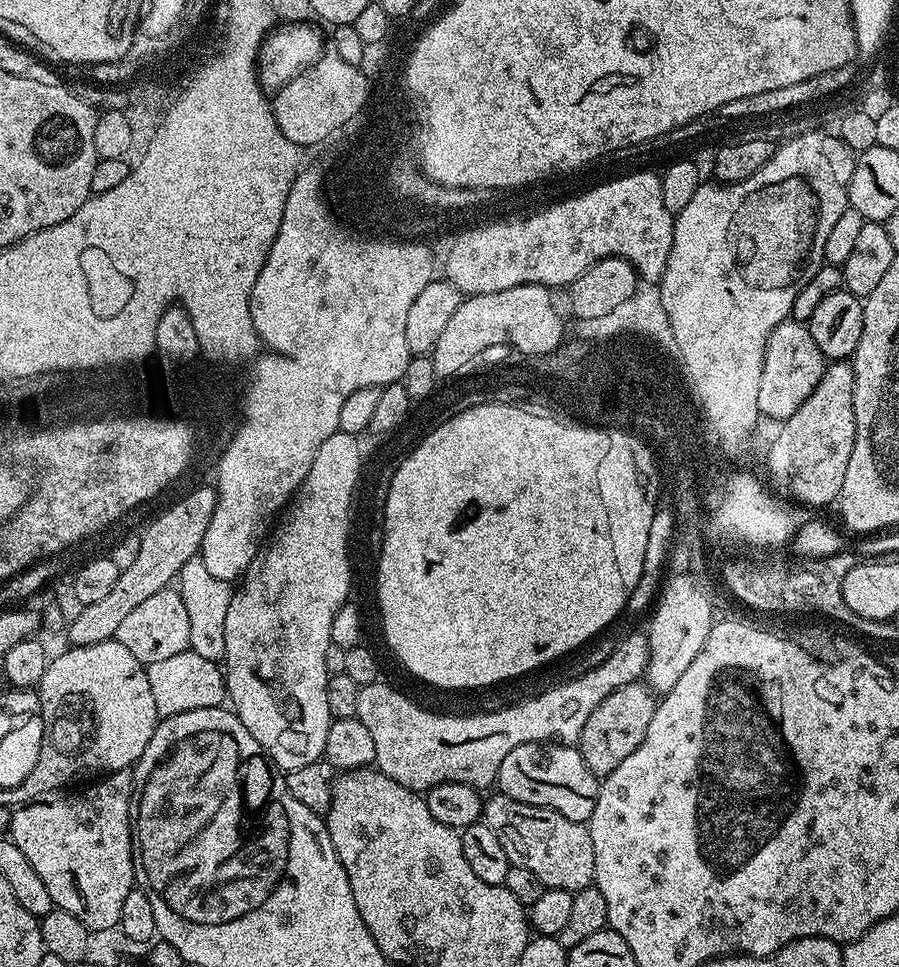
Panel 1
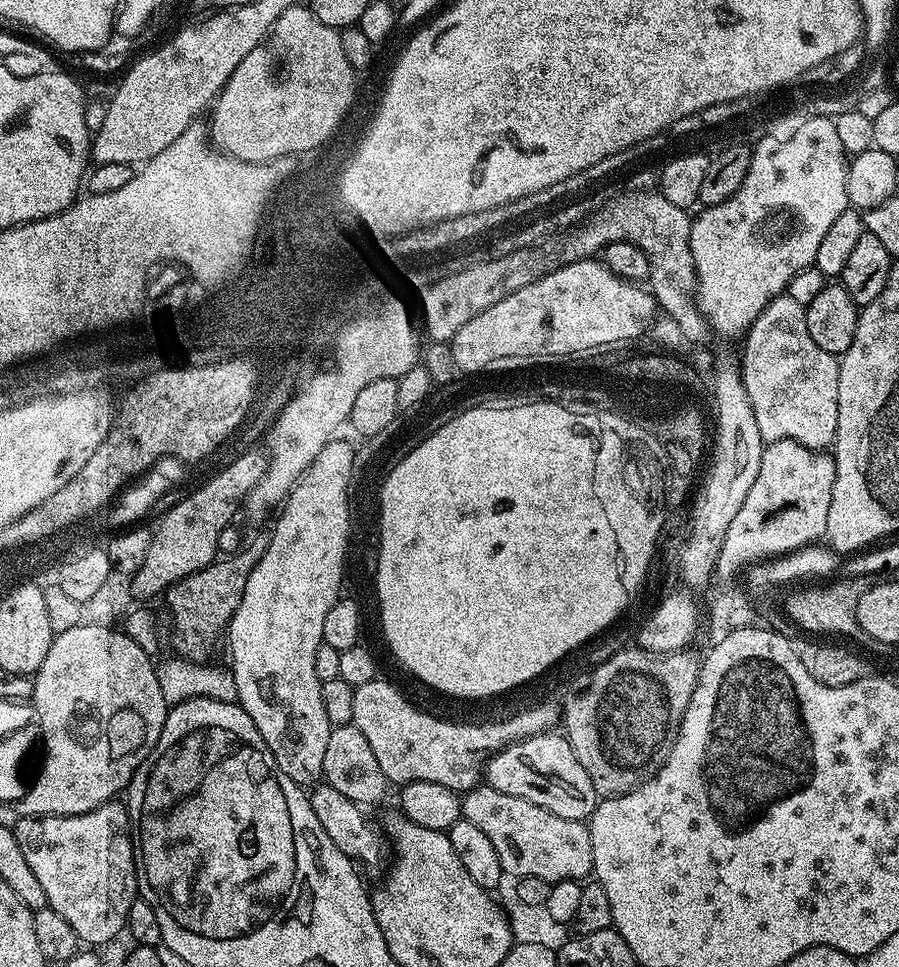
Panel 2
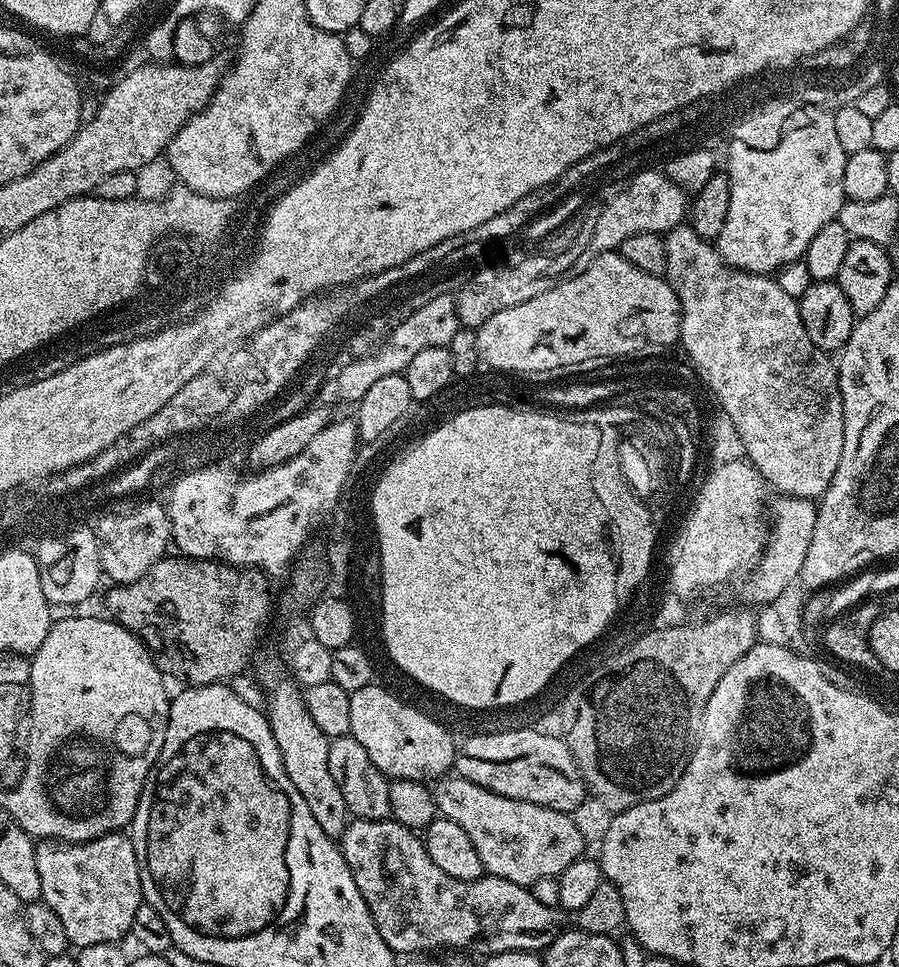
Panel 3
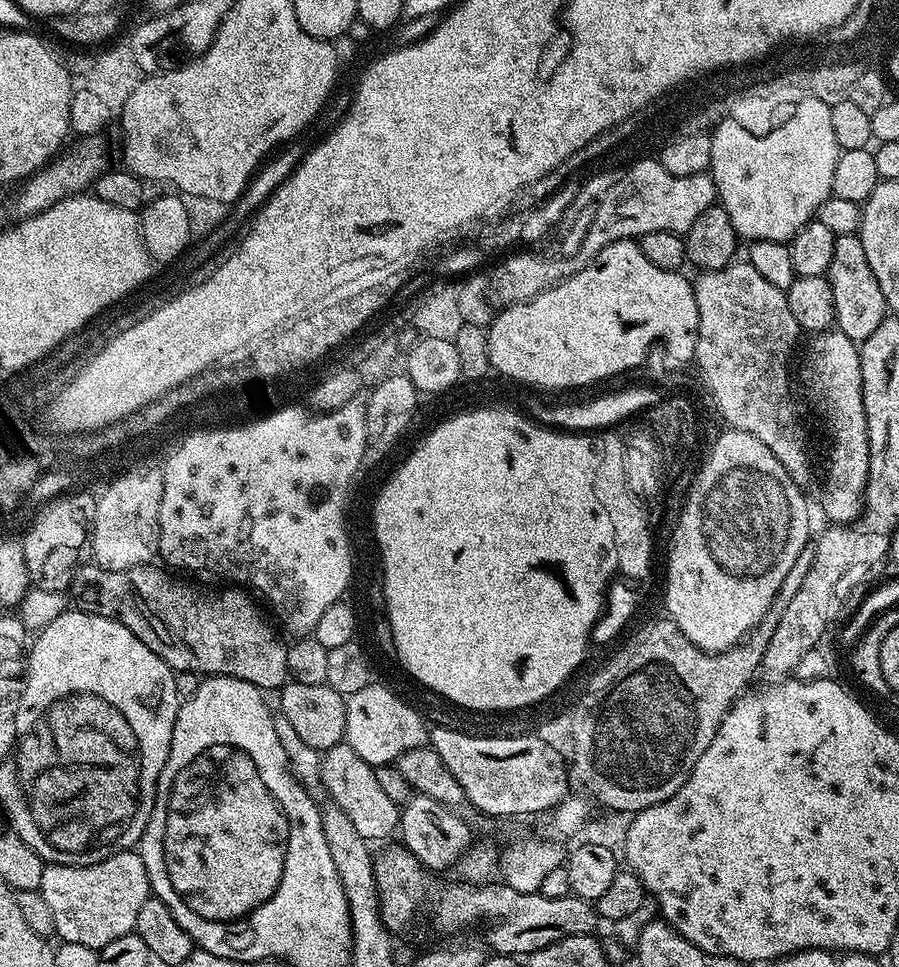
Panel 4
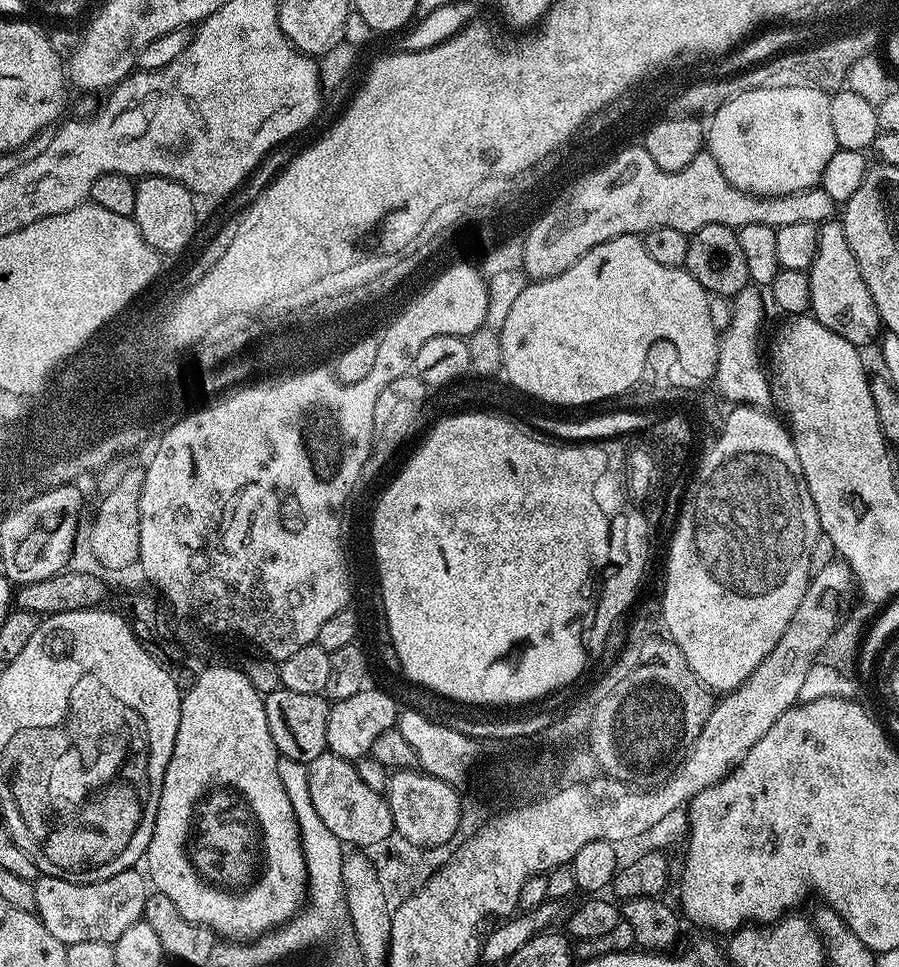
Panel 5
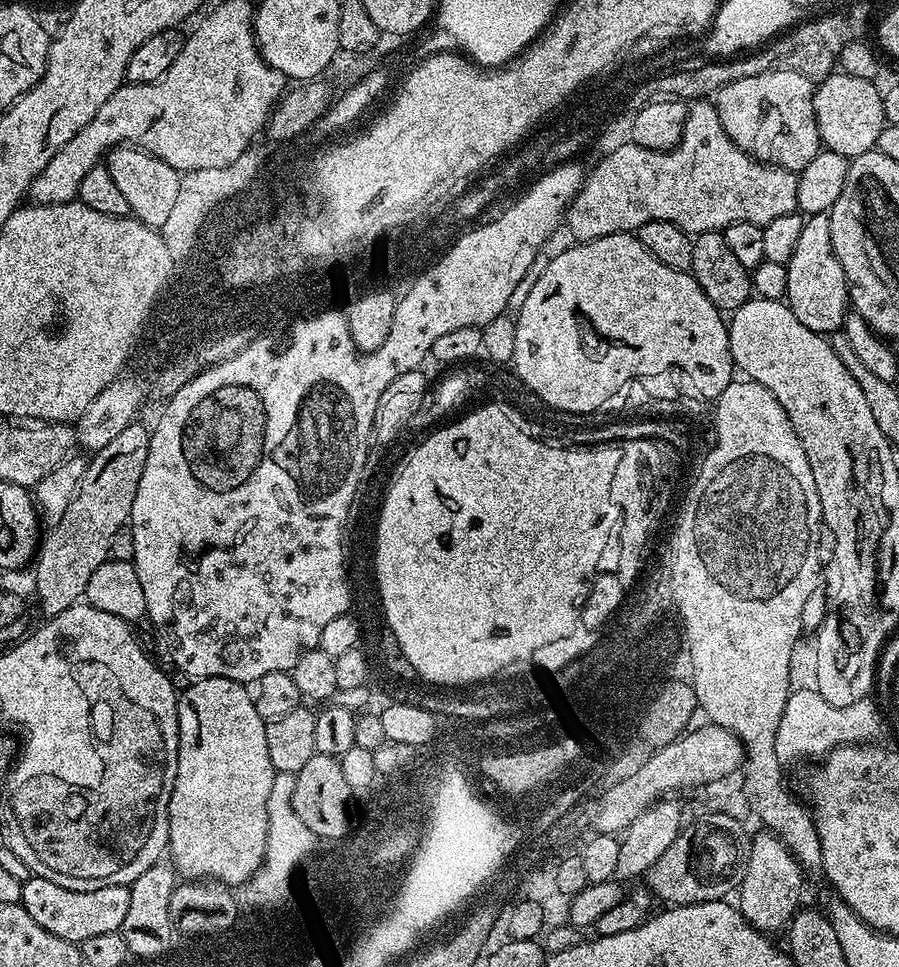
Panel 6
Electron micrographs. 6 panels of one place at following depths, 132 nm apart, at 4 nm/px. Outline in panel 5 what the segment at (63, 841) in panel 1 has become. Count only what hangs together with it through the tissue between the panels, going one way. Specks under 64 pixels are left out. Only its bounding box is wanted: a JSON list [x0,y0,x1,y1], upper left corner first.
[34,870,150,946]

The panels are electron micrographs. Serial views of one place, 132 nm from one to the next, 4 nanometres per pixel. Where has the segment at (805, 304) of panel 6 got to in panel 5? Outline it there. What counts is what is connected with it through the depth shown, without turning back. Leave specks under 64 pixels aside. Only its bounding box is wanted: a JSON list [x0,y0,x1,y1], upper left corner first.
[807,218,882,346]

